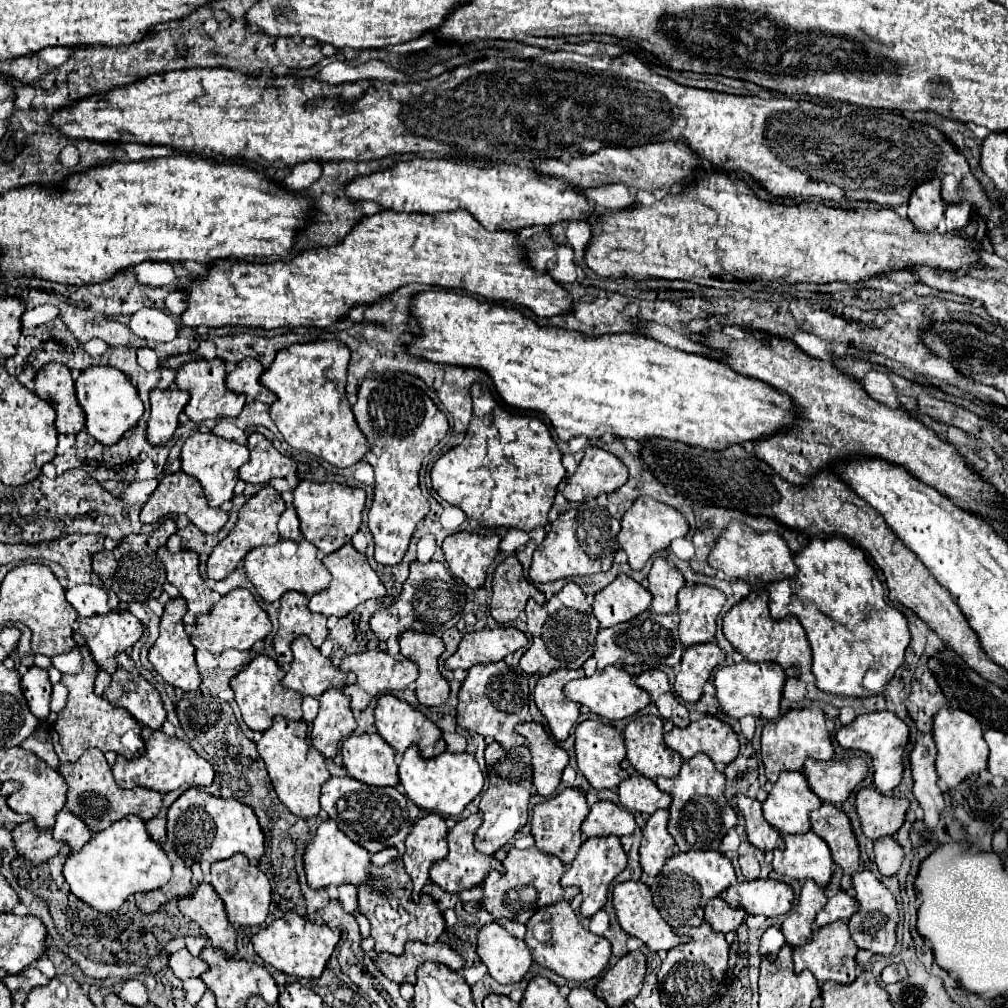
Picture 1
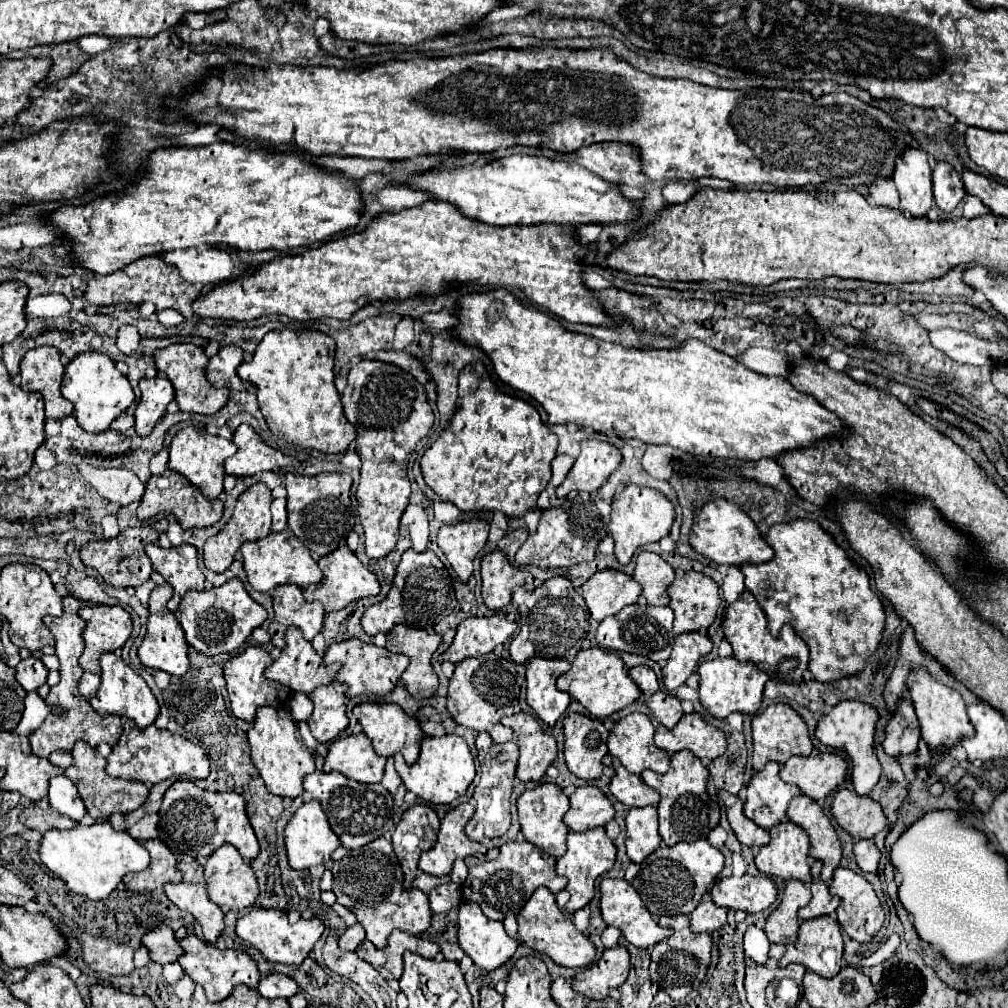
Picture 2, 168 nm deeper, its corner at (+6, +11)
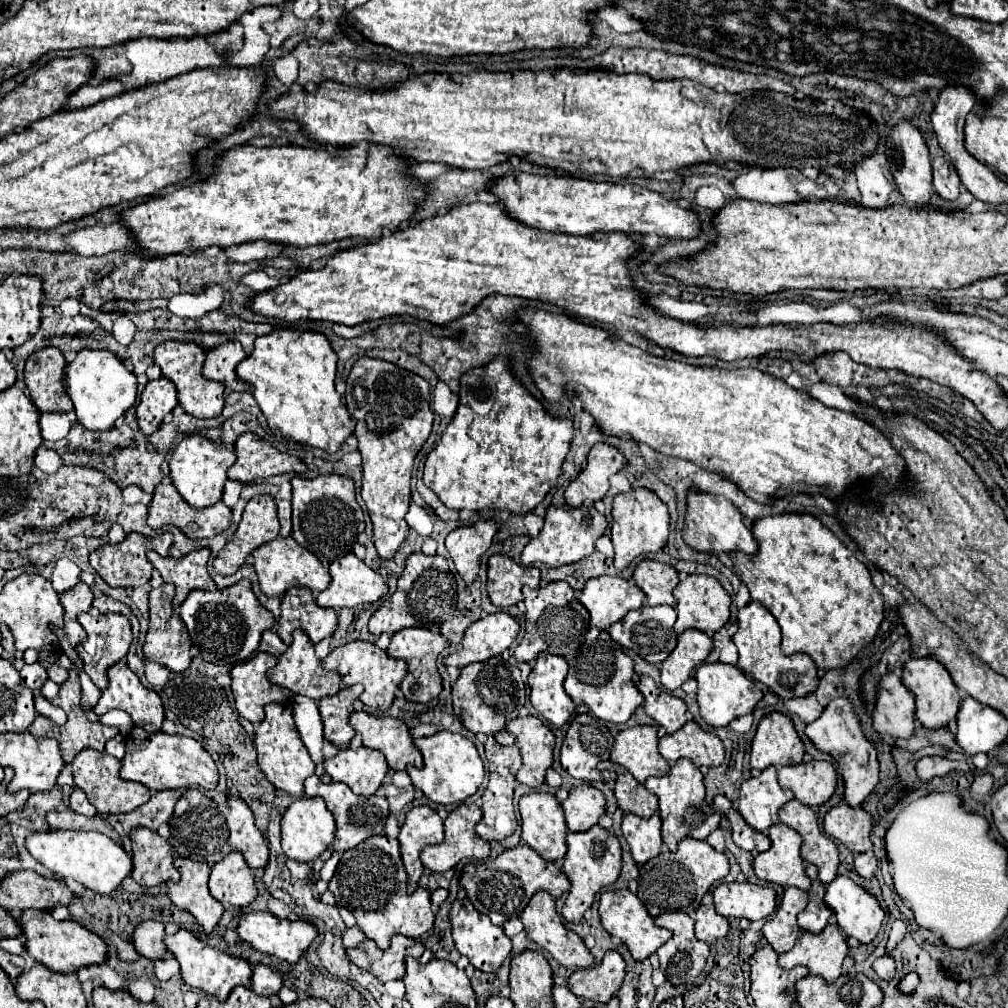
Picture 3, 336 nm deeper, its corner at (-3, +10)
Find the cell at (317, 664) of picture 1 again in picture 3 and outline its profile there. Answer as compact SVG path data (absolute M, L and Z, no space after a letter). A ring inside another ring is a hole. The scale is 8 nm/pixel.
M301 629L293 631L293 643L291 643L289 649L279 657L277 665L267 673L267 677L269 677L269 681L271 681L273 685L285 687L285 689L289 689L289 691L295 693L295 695L305 695L305 697L309 697L309 699L313 699L313 701L319 701L319 699L329 697L329 695L337 695L339 685L341 685L339 673L323 669L321 661L319 661L317 655L315 655L313 643L309 641L309 637L307 637Z

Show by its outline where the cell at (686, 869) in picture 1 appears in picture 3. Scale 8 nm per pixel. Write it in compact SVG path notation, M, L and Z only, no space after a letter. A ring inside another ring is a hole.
M681 839L677 845L677 851L663 851L657 857L649 859L639 869L639 887L637 897L643 901L651 917L657 917L667 911L681 911L681 913L693 913L701 905L703 895L709 891L709 887L723 879L729 873L729 861L725 853L715 851L707 841L695 841L695 839Z

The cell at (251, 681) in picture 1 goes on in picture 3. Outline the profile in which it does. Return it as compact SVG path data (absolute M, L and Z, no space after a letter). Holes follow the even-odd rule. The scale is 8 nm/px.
M257 653L255 657L237 663L231 669L231 691L235 697L237 713L251 723L259 723L265 713L263 707L269 703L287 703L291 691L269 683L267 671L275 667L277 659L271 653Z

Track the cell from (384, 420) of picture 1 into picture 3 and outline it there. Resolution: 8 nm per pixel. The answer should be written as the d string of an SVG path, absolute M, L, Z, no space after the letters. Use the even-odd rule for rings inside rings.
M361 357L353 363L347 377L345 407L357 421L353 435L363 457L361 497L373 523L375 549L379 557L391 559L409 535L405 513L411 503L411 469L433 425L429 383L383 359Z

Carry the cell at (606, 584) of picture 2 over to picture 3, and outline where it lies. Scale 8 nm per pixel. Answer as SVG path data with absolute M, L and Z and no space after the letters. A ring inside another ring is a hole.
M621 577L589 579L579 595L579 603L589 611L589 625L607 629L625 613L639 609L645 595L641 589Z

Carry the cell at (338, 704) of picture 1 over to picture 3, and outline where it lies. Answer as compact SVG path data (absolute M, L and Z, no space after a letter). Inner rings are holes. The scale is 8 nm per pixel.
M341 691L335 697L325 697L319 701L319 713L323 719L325 739L335 747L345 747L353 739L355 731L349 727L351 703L345 699L347 691Z

